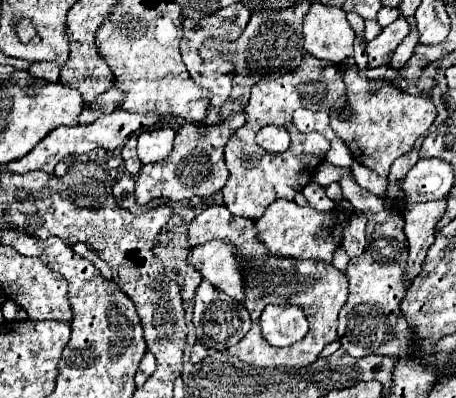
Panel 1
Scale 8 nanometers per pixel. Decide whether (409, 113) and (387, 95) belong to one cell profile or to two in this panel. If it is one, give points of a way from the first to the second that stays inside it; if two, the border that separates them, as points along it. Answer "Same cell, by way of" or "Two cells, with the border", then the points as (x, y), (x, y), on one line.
Same cell, by way of (408, 109)

